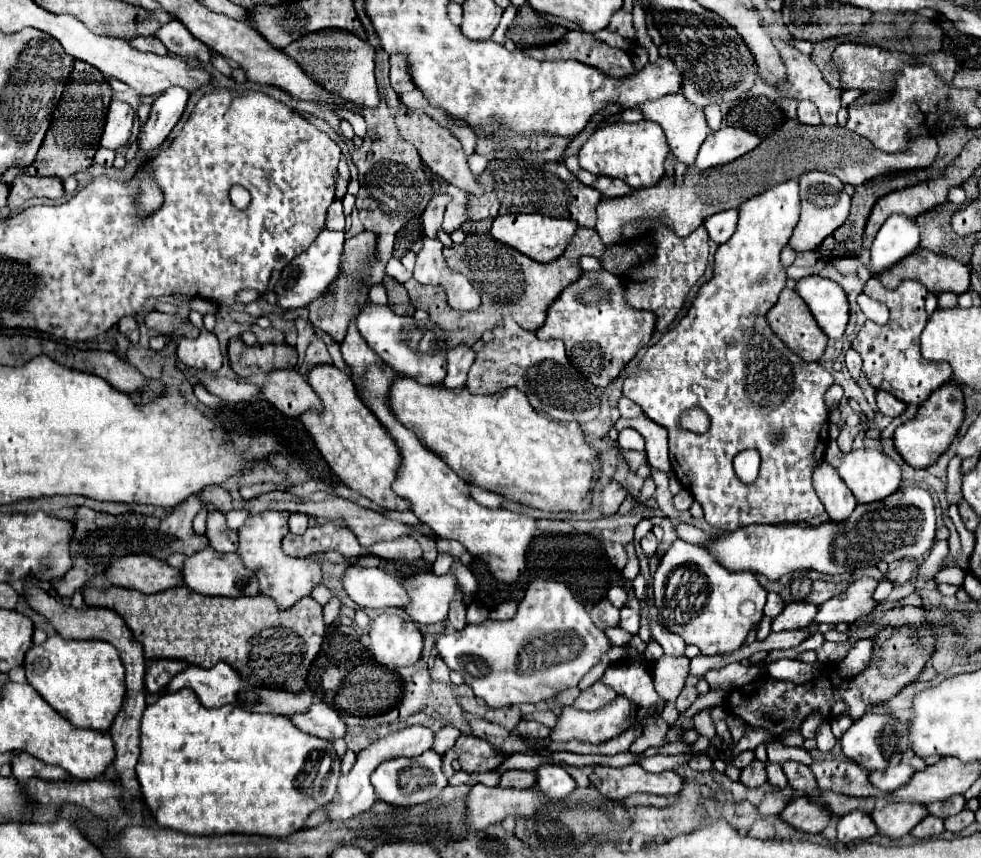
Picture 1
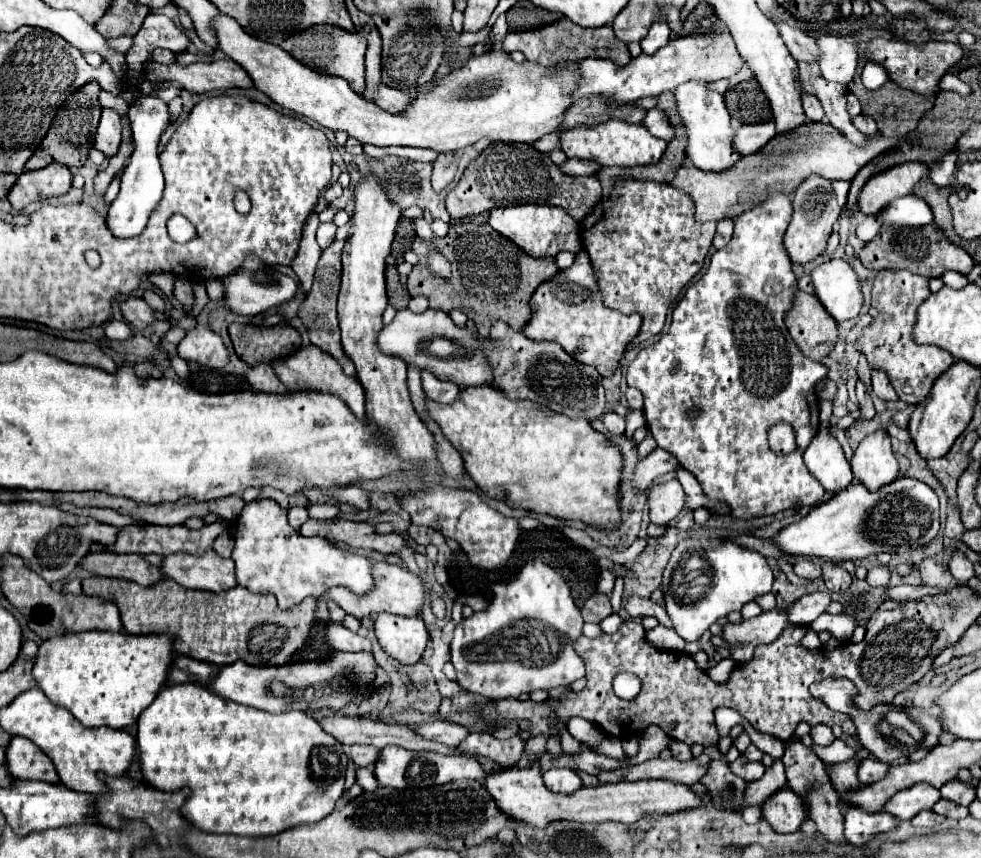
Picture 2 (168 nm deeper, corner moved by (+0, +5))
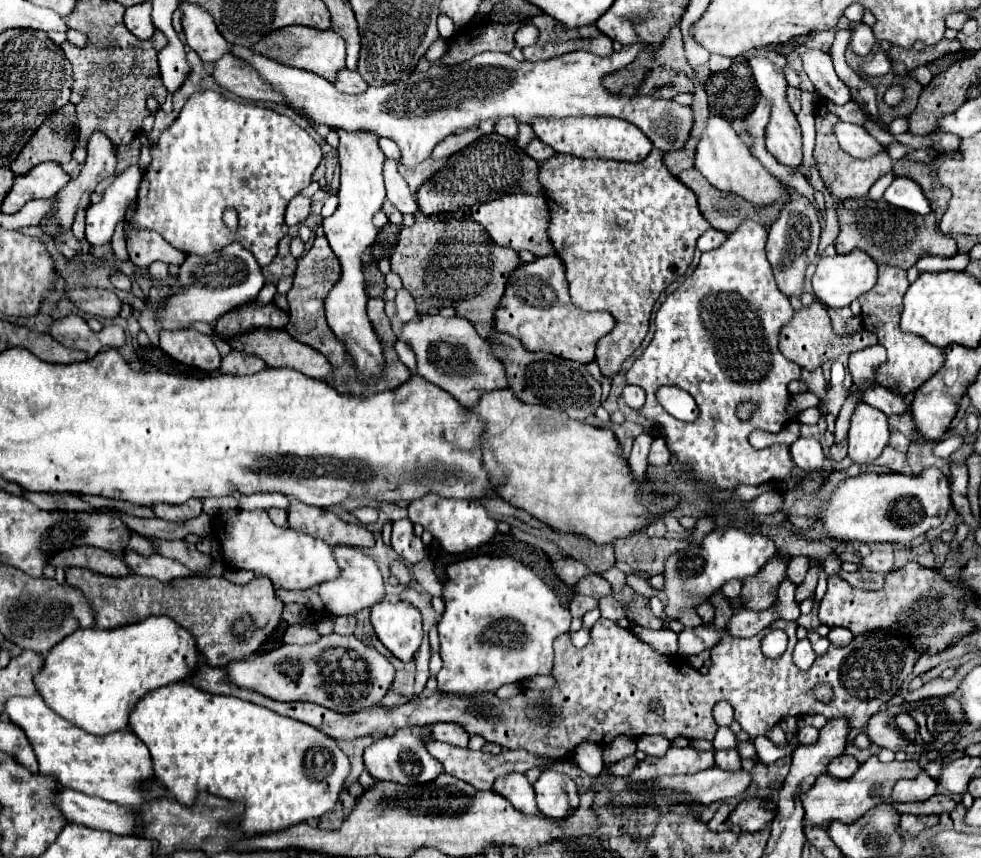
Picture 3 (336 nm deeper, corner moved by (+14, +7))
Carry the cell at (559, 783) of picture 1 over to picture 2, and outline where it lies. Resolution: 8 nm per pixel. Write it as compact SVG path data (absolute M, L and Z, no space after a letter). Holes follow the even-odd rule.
M552 768L544 774L544 784L552 792L570 794L570 792L576 792L582 786L582 780L570 768Z

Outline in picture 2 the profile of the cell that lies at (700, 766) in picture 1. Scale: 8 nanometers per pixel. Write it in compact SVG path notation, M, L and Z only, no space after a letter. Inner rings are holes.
M672 740L672 742L670 742L670 748L672 748L672 756L678 758L678 760L690 760L690 758L692 758L692 750L690 750L690 746L684 744L684 742Z

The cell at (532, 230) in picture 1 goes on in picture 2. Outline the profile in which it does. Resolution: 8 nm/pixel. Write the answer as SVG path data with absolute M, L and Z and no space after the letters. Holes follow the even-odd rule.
M508 206L508 208L494 208L490 212L488 224L500 232L502 236L510 238L518 248L526 250L534 258L546 258L556 256L560 250L578 252L582 248L580 244L580 226L578 222L566 214L558 206Z

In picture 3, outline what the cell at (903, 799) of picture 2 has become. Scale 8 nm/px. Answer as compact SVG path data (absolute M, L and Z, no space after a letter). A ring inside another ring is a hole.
M920 772L916 778L912 780L900 780L894 786L892 792L892 800L896 802L916 802L916 800L928 800L930 796L936 794L936 780L930 778L926 772Z

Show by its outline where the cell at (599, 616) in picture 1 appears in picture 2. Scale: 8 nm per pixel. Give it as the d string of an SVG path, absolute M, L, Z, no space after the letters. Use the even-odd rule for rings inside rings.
M594 594L582 606L582 618L584 618L584 622L600 624L610 614L612 614L612 606L610 606L610 598L606 594Z

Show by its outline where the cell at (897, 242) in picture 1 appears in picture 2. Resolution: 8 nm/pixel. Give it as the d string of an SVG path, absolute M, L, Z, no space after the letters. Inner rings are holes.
M914 194L906 198L896 198L880 214L882 226L926 226L932 222L932 212L924 200L918 200Z

